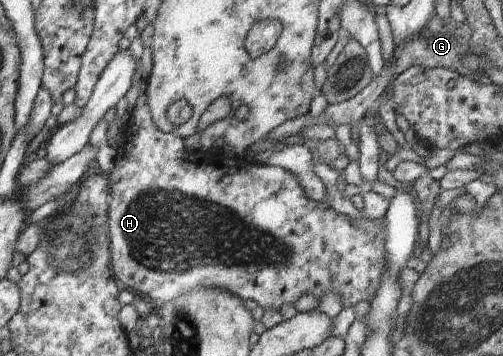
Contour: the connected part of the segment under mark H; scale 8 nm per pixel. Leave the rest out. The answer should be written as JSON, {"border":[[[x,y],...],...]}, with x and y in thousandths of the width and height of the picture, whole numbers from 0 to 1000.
{"border":[[[288,261],[274,270],[256,343],[239,362],[245,404],[231,416],[229,466],[215,494],[221,525],[213,610],[221,753],[235,789],[243,789],[254,815],[296,840],[304,857],[342,846],[348,834],[396,806],[449,809],[483,843],[509,846],[525,871],[533,862],[557,871],[563,860],[584,860],[600,831],[624,831],[636,843],[658,820],[670,820],[682,865],[706,860],[716,846],[738,851],[751,817],[757,781],[769,764],[765,612],[742,618],[730,612],[720,593],[714,612],[700,612],[692,601],[666,593],[658,579],[646,579],[640,567],[618,562],[600,531],[592,494],[579,489],[569,472],[497,455],[487,441],[463,444],[445,427],[429,430],[406,419],[376,427],[358,376],[332,376],[306,351],[292,284]]]}

